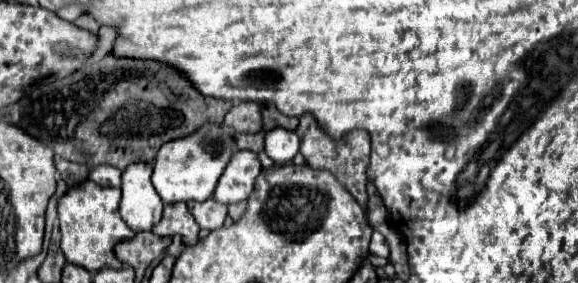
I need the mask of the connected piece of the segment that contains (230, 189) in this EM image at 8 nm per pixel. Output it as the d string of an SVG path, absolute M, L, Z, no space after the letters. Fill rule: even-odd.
M238 150L230 158L230 164L226 166L224 174L220 176L216 190L212 198L222 204L234 204L242 202L250 196L254 178L260 174L262 166L258 160L258 154L252 150Z

